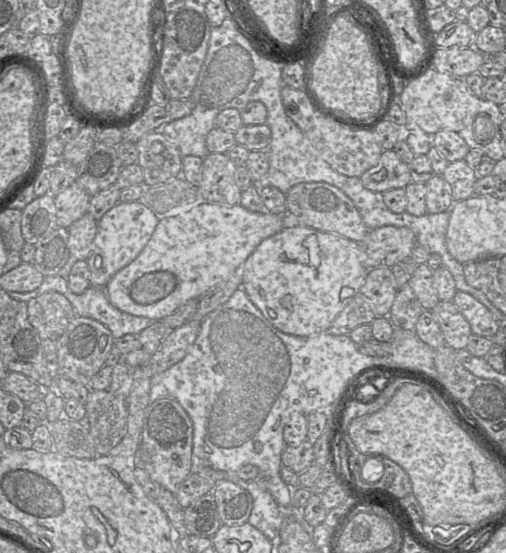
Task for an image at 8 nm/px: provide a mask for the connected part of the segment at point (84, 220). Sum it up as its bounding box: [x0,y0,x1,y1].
[68,213,97,260]

